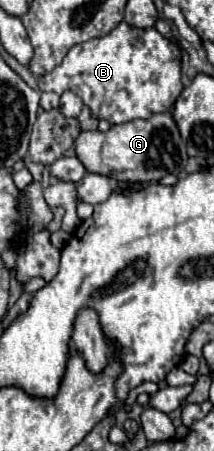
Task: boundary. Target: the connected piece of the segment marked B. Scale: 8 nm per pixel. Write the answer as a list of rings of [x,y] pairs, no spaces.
[[[121,22],[113,32],[73,46],[65,60],[57,68],[53,68],[53,72],[41,76],[39,88],[51,90],[55,94],[63,94],[65,90],[75,92],[83,100],[83,104],[91,108],[93,116],[103,118],[109,124],[123,124],[135,118],[149,118],[155,112],[167,112],[183,90],[181,50],[175,42],[161,36],[155,28],[133,28],[127,22]]]

